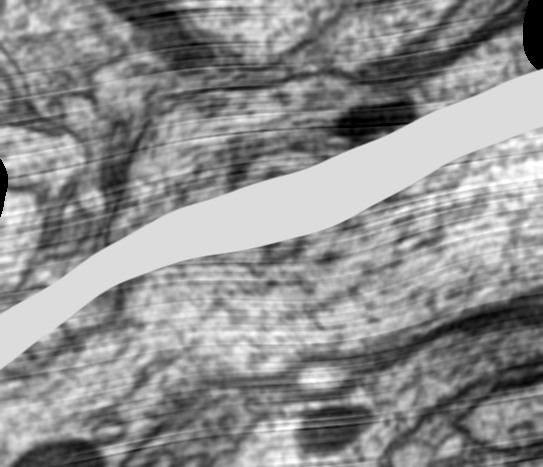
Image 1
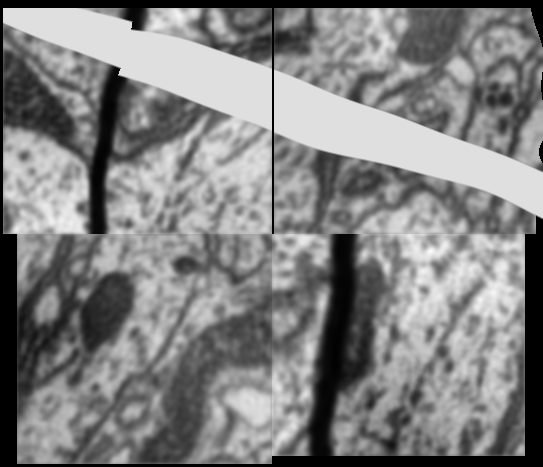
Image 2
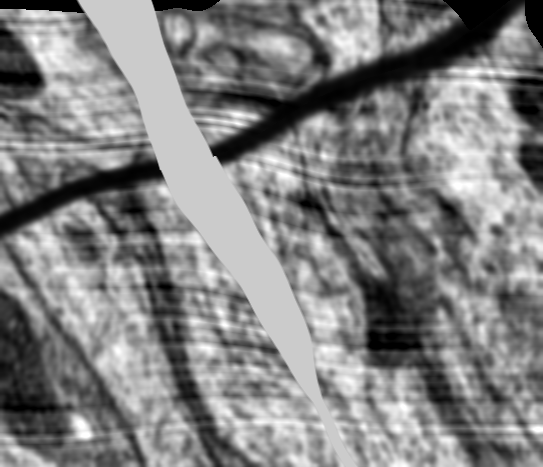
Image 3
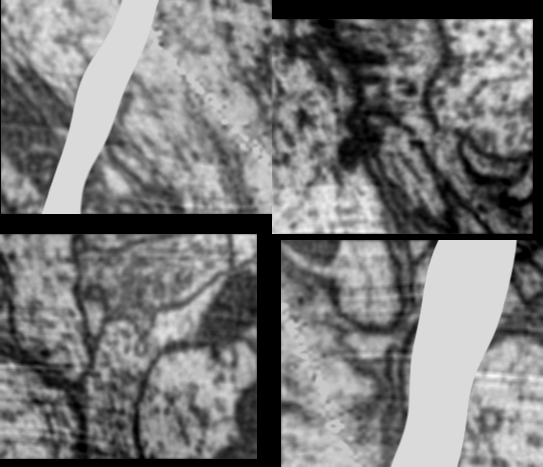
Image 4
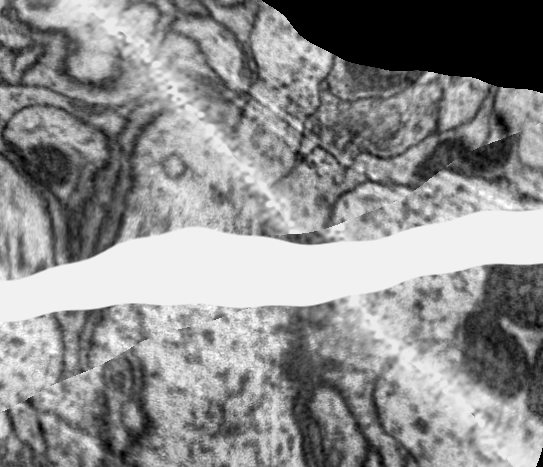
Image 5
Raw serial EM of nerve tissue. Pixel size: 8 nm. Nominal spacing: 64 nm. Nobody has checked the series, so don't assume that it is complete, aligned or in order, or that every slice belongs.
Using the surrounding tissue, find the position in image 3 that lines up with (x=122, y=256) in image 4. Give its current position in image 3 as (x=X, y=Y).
(x=413, y=38)

